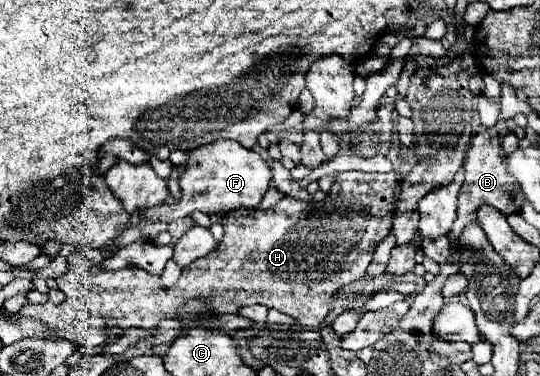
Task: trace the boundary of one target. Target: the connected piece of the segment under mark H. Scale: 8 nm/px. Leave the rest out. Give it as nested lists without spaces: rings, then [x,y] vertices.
[[[344,171],[336,175],[332,189],[328,191],[322,203],[304,203],[296,199],[282,199],[270,209],[236,209],[228,213],[222,221],[224,239],[218,249],[204,259],[192,261],[186,269],[182,269],[180,279],[164,289],[162,279],[158,275],[148,273],[142,267],[124,267],[118,271],[104,271],[100,265],[94,265],[84,257],[84,253],[74,251],[68,255],[68,271],[62,277],[56,277],[58,289],[66,295],[62,305],[24,305],[20,309],[20,317],[30,317],[36,321],[44,321],[50,329],[50,341],[68,339],[74,345],[106,345],[108,339],[108,323],[114,323],[120,329],[120,335],[126,335],[130,329],[156,331],[156,325],[164,319],[174,319],[176,313],[186,305],[186,301],[200,299],[204,301],[212,313],[238,313],[244,305],[266,305],[274,307],[286,315],[290,315],[302,327],[318,327],[318,323],[330,311],[330,297],[350,281],[364,275],[366,267],[372,261],[374,247],[390,233],[390,219],[372,219],[372,215],[390,217],[392,213],[392,191],[396,177],[392,173],[364,173],[364,171]]]

